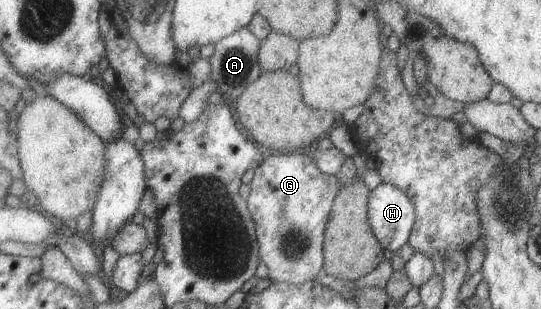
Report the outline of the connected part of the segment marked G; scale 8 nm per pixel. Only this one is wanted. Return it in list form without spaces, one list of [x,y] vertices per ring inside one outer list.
[[[307,151],[288,153],[272,153],[261,162],[254,172],[251,192],[247,198],[258,230],[260,255],[268,267],[268,278],[275,282],[288,282],[302,285],[315,281],[324,273],[326,228],[330,221],[331,210],[341,190],[341,182],[337,175],[329,175],[319,170],[314,157]]]

